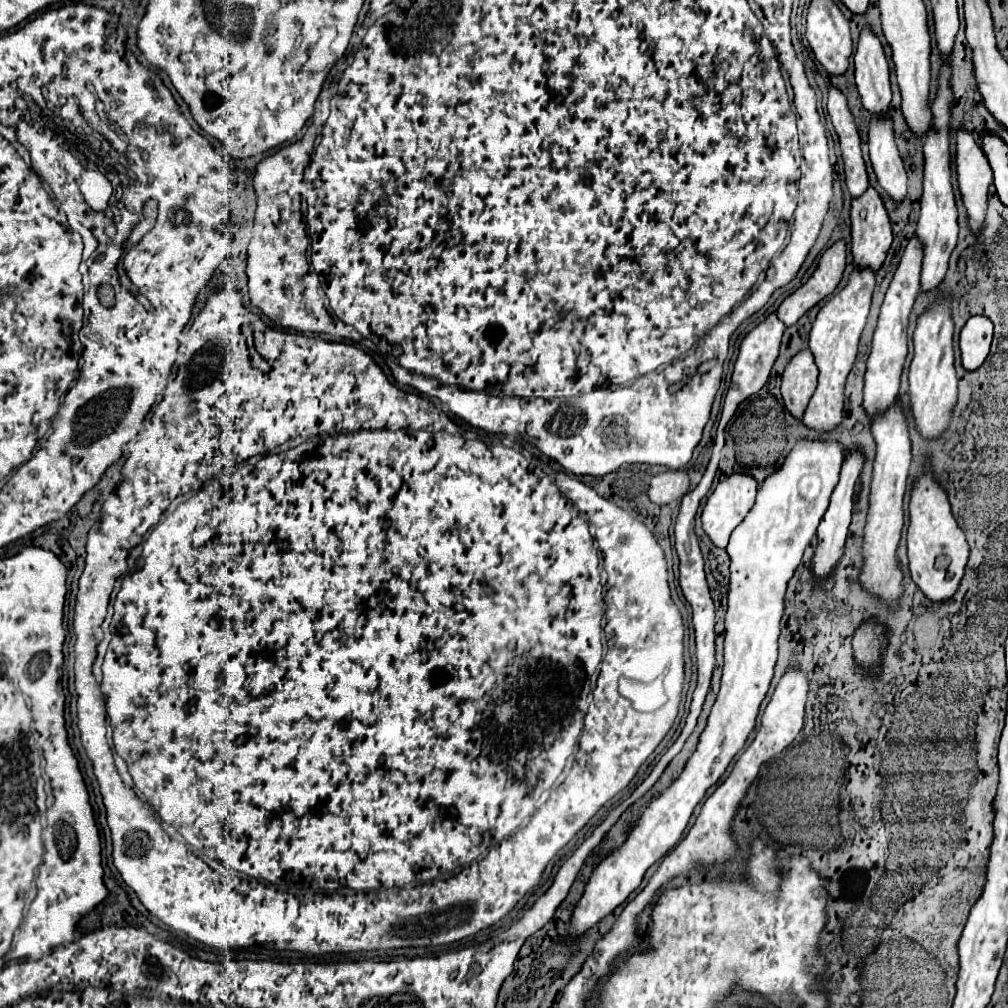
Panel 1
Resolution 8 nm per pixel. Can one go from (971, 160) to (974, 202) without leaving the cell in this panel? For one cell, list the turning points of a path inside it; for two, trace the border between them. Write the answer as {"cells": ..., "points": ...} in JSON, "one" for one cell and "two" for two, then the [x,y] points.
{"cells":"one","points":[[974,181]]}

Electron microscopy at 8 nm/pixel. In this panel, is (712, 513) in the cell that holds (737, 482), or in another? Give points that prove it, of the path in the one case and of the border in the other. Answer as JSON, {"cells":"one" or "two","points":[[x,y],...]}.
{"cells":"one","points":[[729,500]]}

